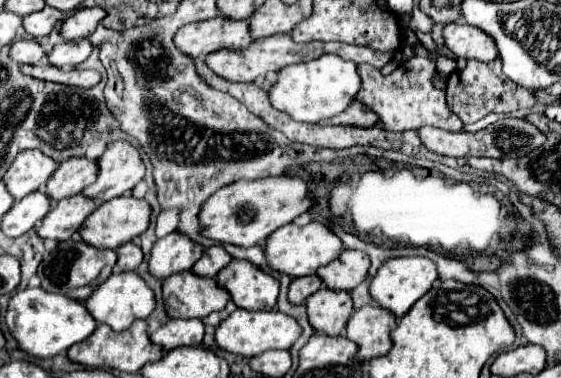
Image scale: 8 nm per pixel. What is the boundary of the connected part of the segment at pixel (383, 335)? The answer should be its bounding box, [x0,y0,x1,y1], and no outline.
[347,304,397,362]

